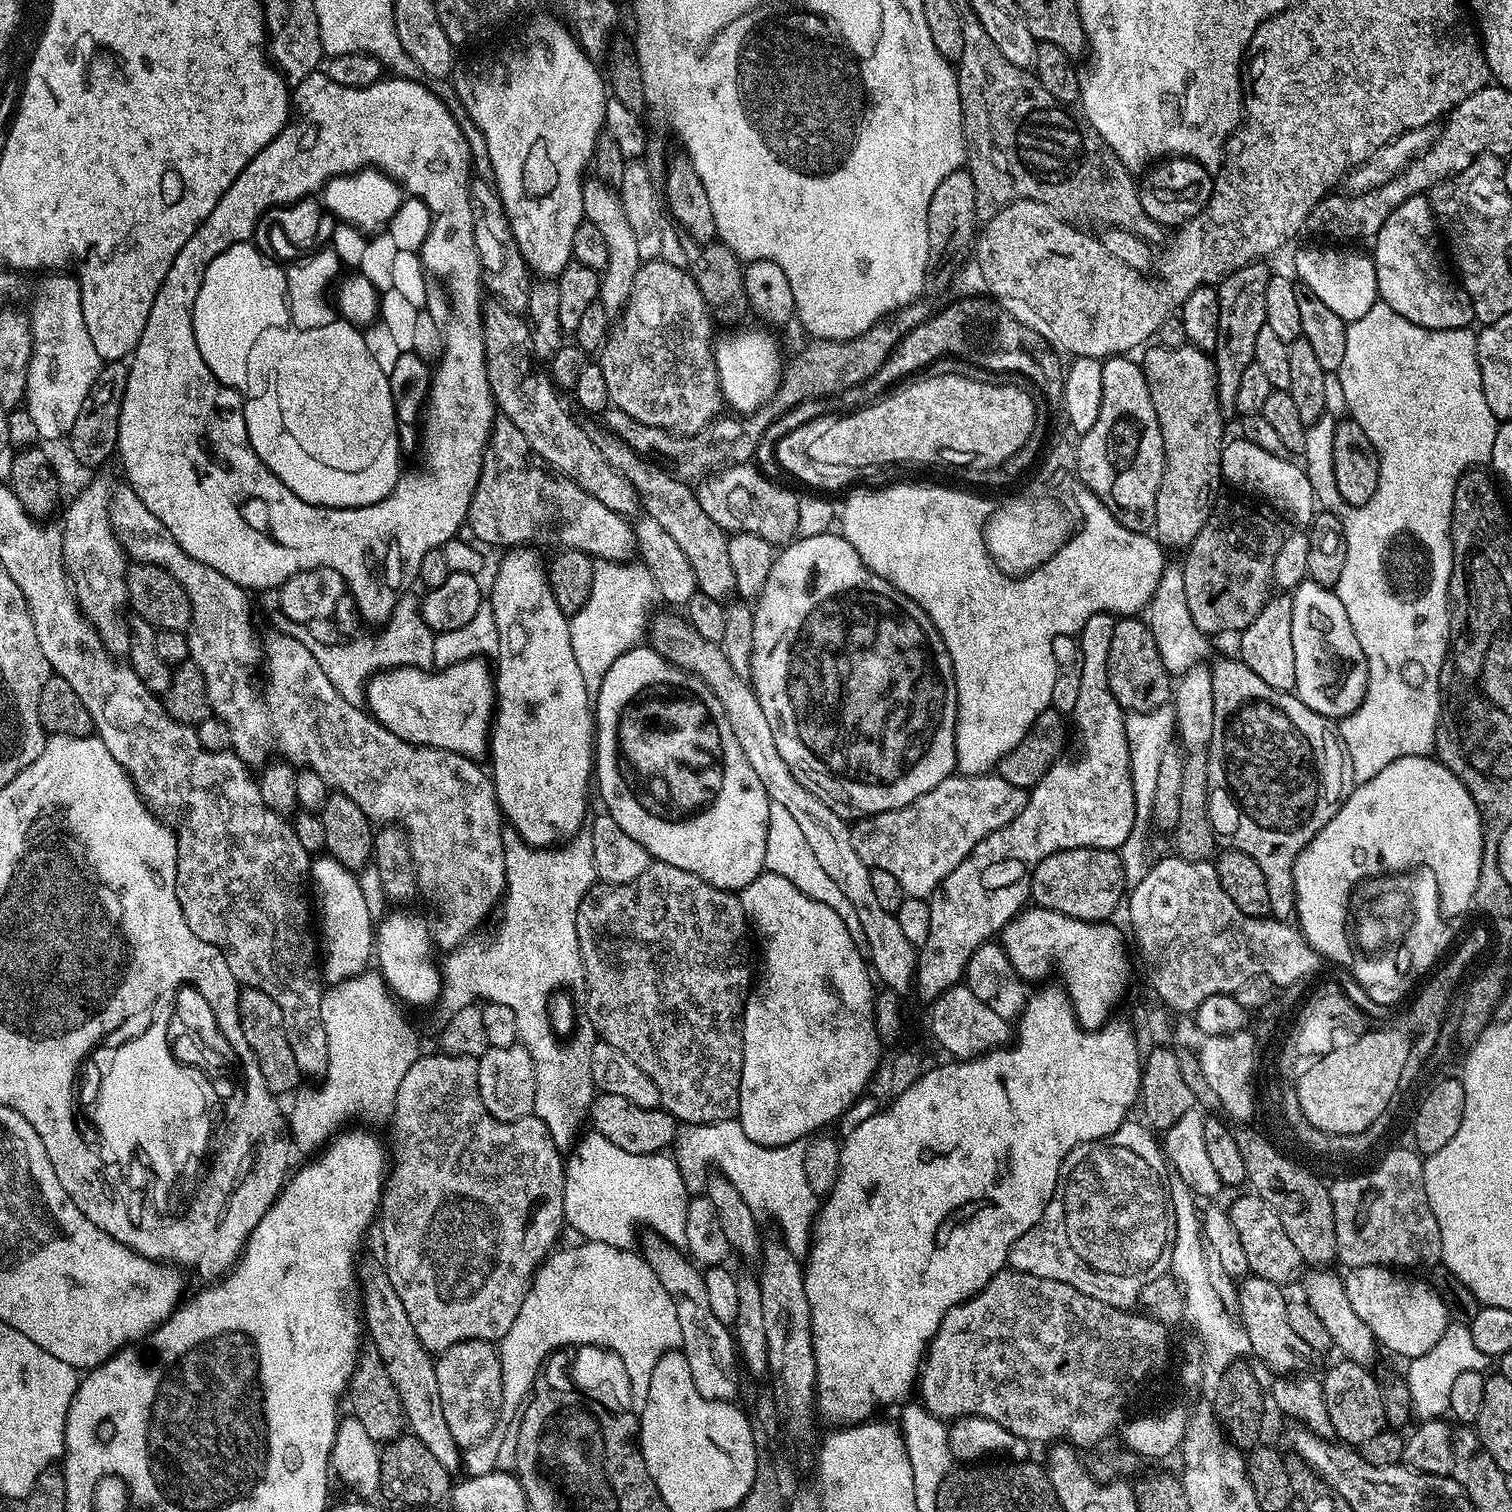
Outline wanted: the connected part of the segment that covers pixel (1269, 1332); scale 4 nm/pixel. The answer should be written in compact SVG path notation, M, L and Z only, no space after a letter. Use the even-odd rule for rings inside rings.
M1249 1274L1239 1281L1240 1293L1236 1296L1236 1304L1240 1307L1240 1320L1243 1332L1249 1340L1251 1354L1257 1356L1268 1368L1273 1368L1276 1374L1286 1374L1289 1380L1312 1382L1321 1375L1322 1367L1316 1359L1317 1353L1300 1348L1290 1331L1283 1311L1276 1309L1277 1285L1271 1284L1266 1278Z

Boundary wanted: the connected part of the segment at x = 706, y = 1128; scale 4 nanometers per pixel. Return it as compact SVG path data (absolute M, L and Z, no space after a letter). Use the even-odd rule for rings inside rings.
M739 1119L718 1124L684 1124L677 1129L674 1159L681 1172L687 1193L699 1193L706 1180L706 1166L714 1164L726 1177L725 1181L741 1196L751 1213L772 1218L780 1225L781 1239L790 1253L803 1257L810 1243L810 1221L818 1208L816 1194L810 1190L802 1167L803 1141L778 1147L762 1147L745 1137Z

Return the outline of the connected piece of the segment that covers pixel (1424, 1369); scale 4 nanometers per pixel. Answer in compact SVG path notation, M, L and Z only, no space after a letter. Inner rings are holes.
M1452 1322L1442 1334L1421 1351L1413 1360L1406 1372L1406 1392L1411 1413L1420 1420L1435 1419L1448 1412L1449 1384L1451 1379L1463 1370L1487 1371L1491 1365L1491 1357L1477 1351L1477 1347L1469 1341L1466 1328L1462 1322Z

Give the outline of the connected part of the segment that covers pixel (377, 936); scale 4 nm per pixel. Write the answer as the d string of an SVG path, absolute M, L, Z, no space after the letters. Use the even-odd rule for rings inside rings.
M404 910L392 911L396 912L390 913L374 928L374 960L375 963L380 963L378 973L401 1001L433 1005L440 996L442 972L437 961L436 964L432 961L431 952L434 944L430 939L429 921L419 920L416 916L407 916Z

